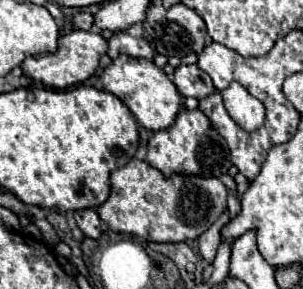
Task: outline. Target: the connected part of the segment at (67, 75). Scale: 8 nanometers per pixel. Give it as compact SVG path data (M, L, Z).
M72 30L70 34L64 34L60 38L60 50L46 54L46 56L26 58L22 62L22 70L26 76L40 80L44 86L64 90L64 88L70 88L70 86L76 86L76 84L88 80L96 72L102 54L106 54L106 40L102 34L98 34L94 30L90 30L90 32Z

